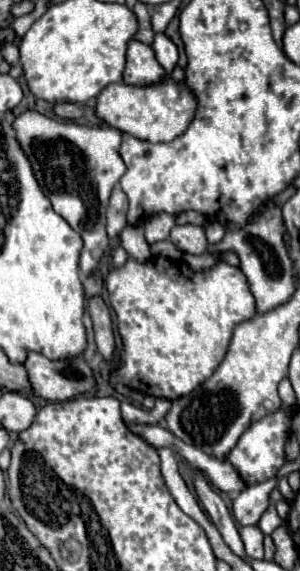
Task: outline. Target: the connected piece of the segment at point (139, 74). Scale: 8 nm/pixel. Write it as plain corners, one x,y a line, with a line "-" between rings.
132,40
126,54
126,70
124,70
124,82
132,86
148,86
160,82
166,72
158,64
152,46
146,46
138,40

